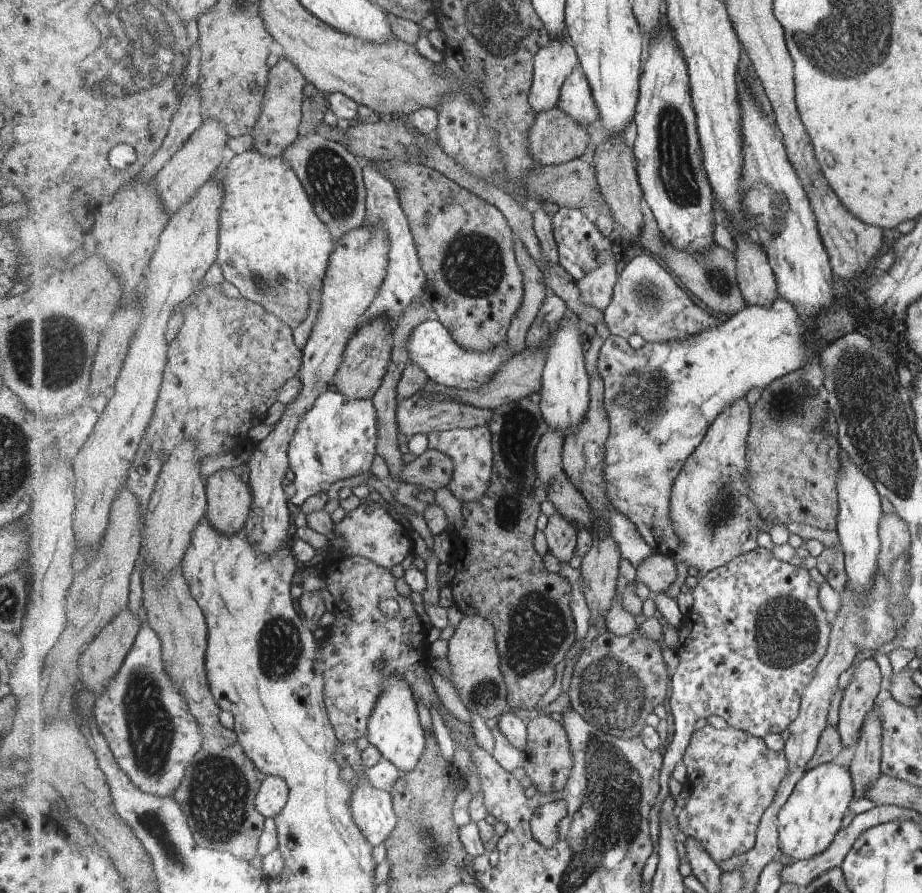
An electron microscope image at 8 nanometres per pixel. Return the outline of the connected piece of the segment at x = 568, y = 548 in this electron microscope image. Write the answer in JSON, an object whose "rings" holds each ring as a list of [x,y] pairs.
{"rings":[[[557,512],[548,518],[547,526],[543,530],[550,546],[550,554],[562,563],[563,568],[569,566],[570,560],[576,554],[576,546],[578,545],[579,532],[569,521]]]}

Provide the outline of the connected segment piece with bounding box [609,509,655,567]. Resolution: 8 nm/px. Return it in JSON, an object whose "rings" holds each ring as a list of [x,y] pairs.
{"rings":[[[614,509],[609,514],[609,530],[618,542],[622,558],[630,560],[635,567],[655,553],[638,526],[626,514]]]}

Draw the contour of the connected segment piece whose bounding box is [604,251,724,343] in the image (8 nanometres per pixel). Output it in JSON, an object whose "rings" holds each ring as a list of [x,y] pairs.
{"rings":[[[644,251],[621,270],[613,300],[604,310],[611,335],[627,339],[639,334],[647,343],[666,343],[688,339],[724,323],[697,306],[661,263],[660,258]]]}

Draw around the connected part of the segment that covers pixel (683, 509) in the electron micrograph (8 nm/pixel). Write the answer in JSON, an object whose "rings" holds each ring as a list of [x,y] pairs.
{"rings":[[[745,398],[725,409],[708,428],[704,441],[688,458],[672,488],[671,518],[679,535],[681,545],[673,556],[677,562],[684,562],[707,573],[728,565],[734,558],[757,549],[756,536],[761,532],[763,515],[759,503],[753,500],[749,485],[749,433],[752,429],[752,408]]]}

